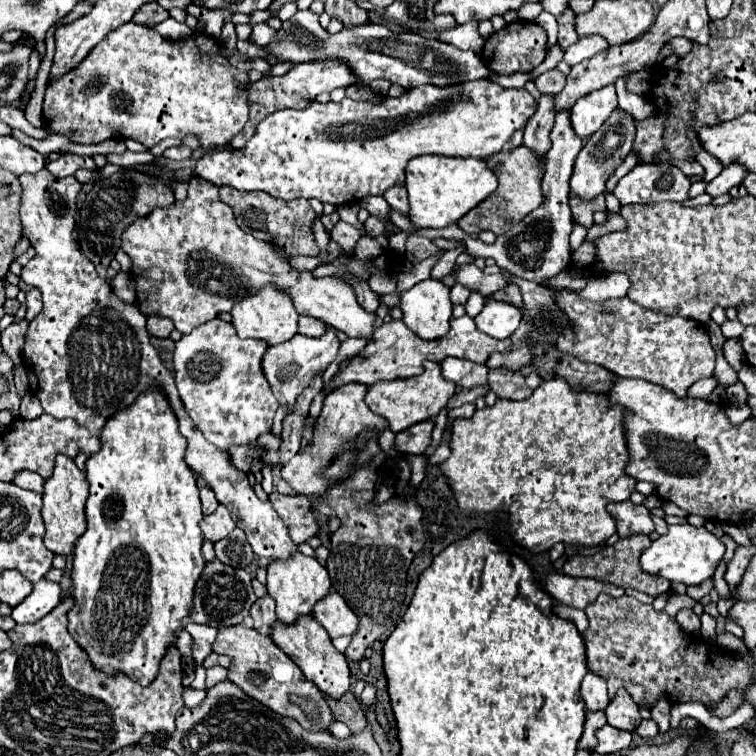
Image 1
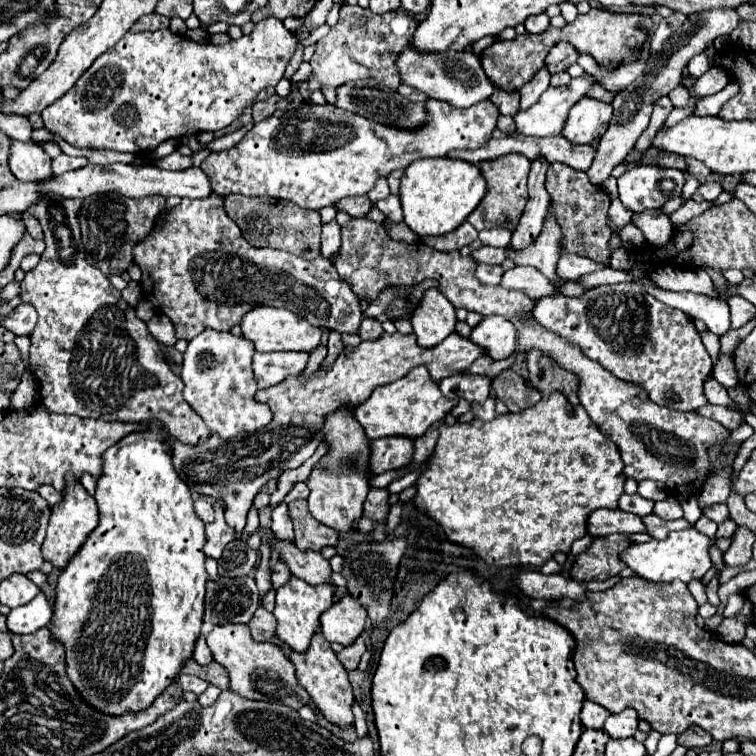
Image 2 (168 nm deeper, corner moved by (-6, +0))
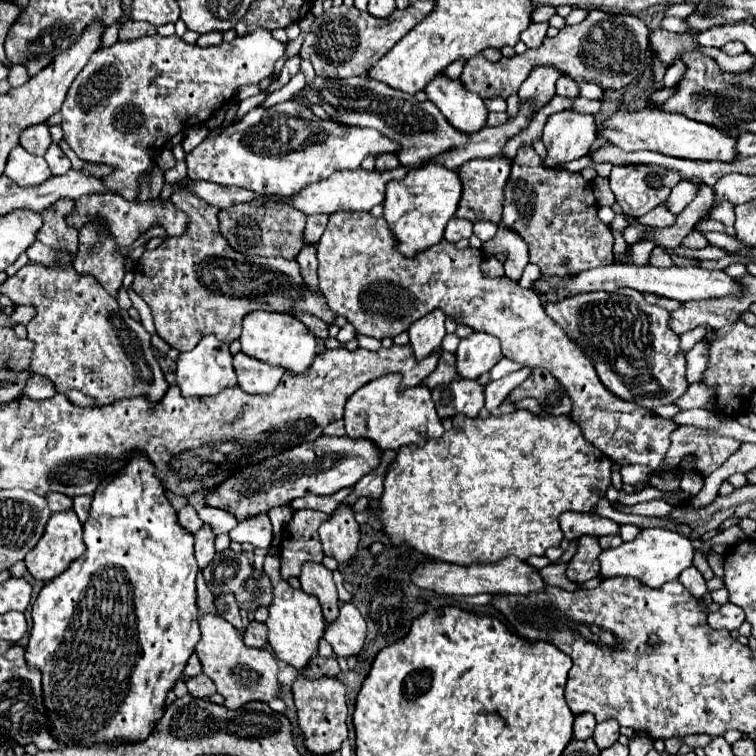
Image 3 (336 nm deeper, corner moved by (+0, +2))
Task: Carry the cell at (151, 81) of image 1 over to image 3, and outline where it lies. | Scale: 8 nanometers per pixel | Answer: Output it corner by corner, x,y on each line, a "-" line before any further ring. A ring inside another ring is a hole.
257,29
243,37
235,37
233,43
219,43
211,47
199,47
185,43
179,35
171,37
139,37
133,41
117,41
111,47
95,51
83,71
71,83
61,107
63,139
85,161
113,165
113,179
105,179
105,185
133,201
137,197
137,177
153,165
157,151
179,131
187,127
207,123
209,117
221,109
243,85
259,85
273,75
275,63
283,57
287,45
277,41
271,31

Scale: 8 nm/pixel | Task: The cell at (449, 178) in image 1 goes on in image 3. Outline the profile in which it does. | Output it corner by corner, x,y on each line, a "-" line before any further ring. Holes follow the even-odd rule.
427,163
423,167
411,169
403,179
389,181
385,189
383,217
389,223
391,231
399,239
399,251
403,255
415,255
421,249
427,249
443,239
445,225
455,217
463,195
463,183
457,171
447,169
439,163

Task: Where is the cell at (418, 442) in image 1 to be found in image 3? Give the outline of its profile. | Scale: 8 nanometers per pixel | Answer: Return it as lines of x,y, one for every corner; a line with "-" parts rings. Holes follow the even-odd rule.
319,437
313,443
301,443
289,451
281,451
253,467
243,467
237,475
231,475
223,487
207,495
207,503
213,507
223,507
235,513
239,521
267,513
275,505
287,505
297,497
313,495
333,495
343,487
353,487
361,477
369,475
381,463
383,453
369,439
349,439
345,437

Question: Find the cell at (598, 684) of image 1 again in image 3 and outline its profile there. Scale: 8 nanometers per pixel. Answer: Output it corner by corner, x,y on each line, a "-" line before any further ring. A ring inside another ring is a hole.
579,713
575,715
575,725
573,725
573,737
577,739
589,739
595,731
595,715
593,713

